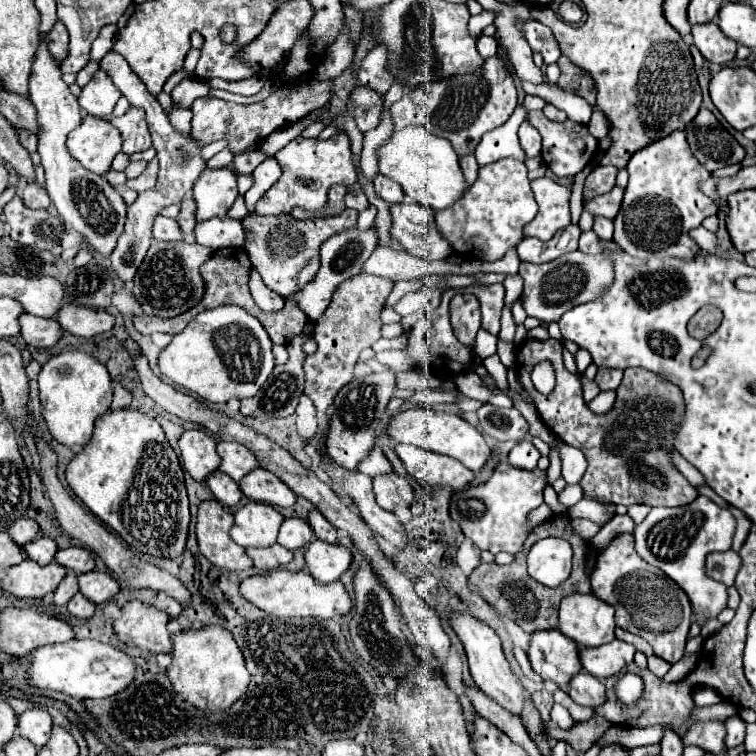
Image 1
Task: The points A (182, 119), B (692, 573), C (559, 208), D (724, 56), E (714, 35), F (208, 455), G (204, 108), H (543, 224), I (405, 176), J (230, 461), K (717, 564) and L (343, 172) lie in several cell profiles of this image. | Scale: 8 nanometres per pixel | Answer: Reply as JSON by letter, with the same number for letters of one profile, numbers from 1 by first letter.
{"A":1,"B":2,"C":3,"D":4,"E":4,"F":5,"G":6,"H":3,"I":7,"J":8,"K":9,"L":10}

